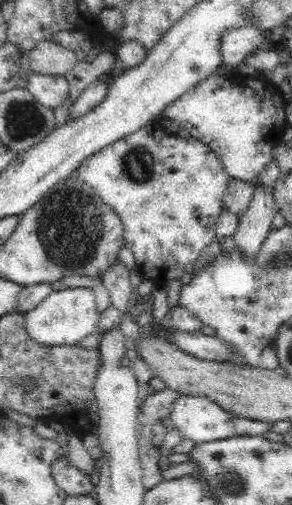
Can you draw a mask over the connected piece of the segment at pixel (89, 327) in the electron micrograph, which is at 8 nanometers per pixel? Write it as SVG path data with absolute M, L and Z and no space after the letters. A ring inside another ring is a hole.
M84 287L52 291L42 303L24 314L28 335L34 341L47 346L76 346L79 341L97 331L99 322L95 293L92 289L84 289Z

